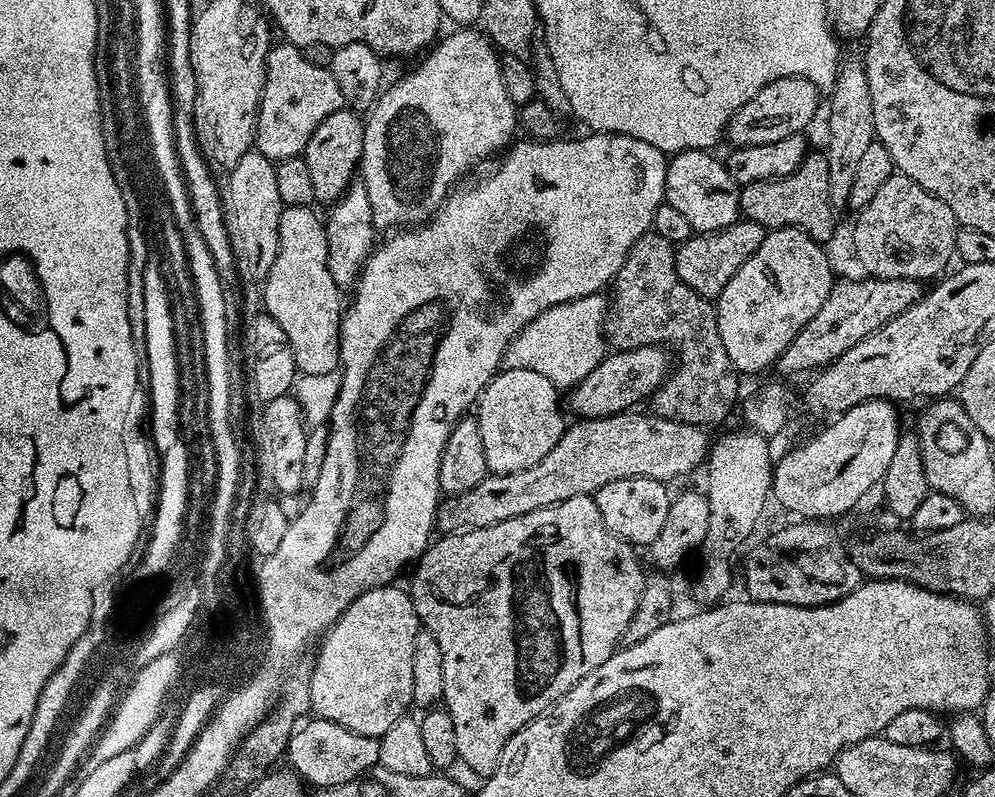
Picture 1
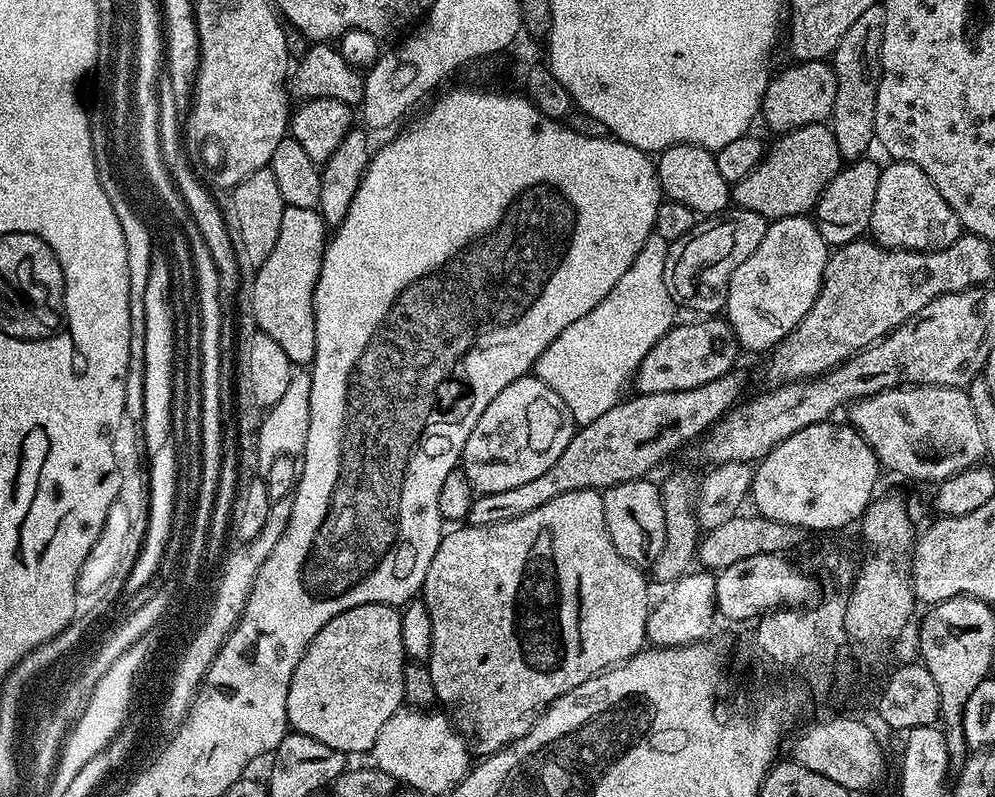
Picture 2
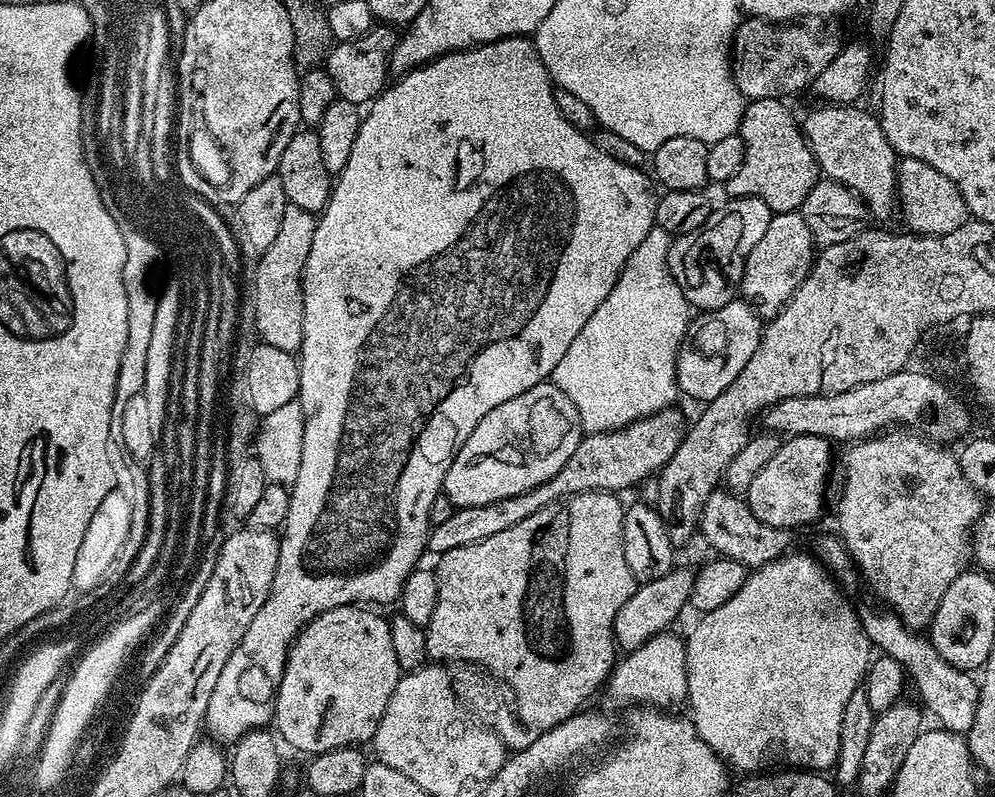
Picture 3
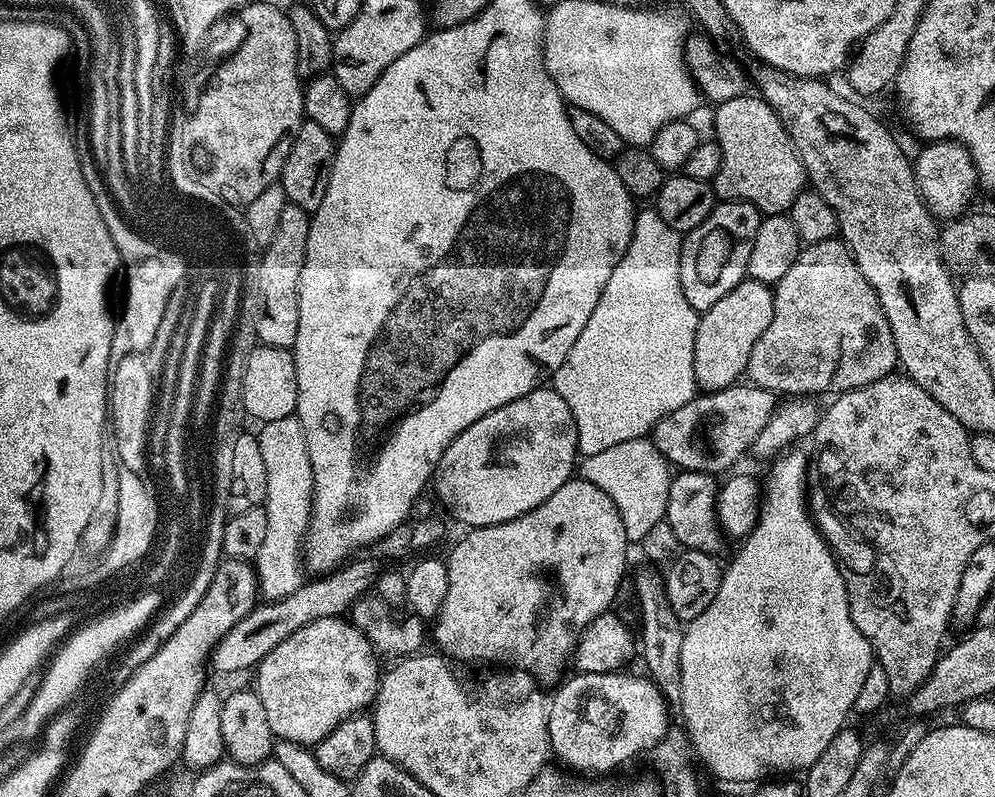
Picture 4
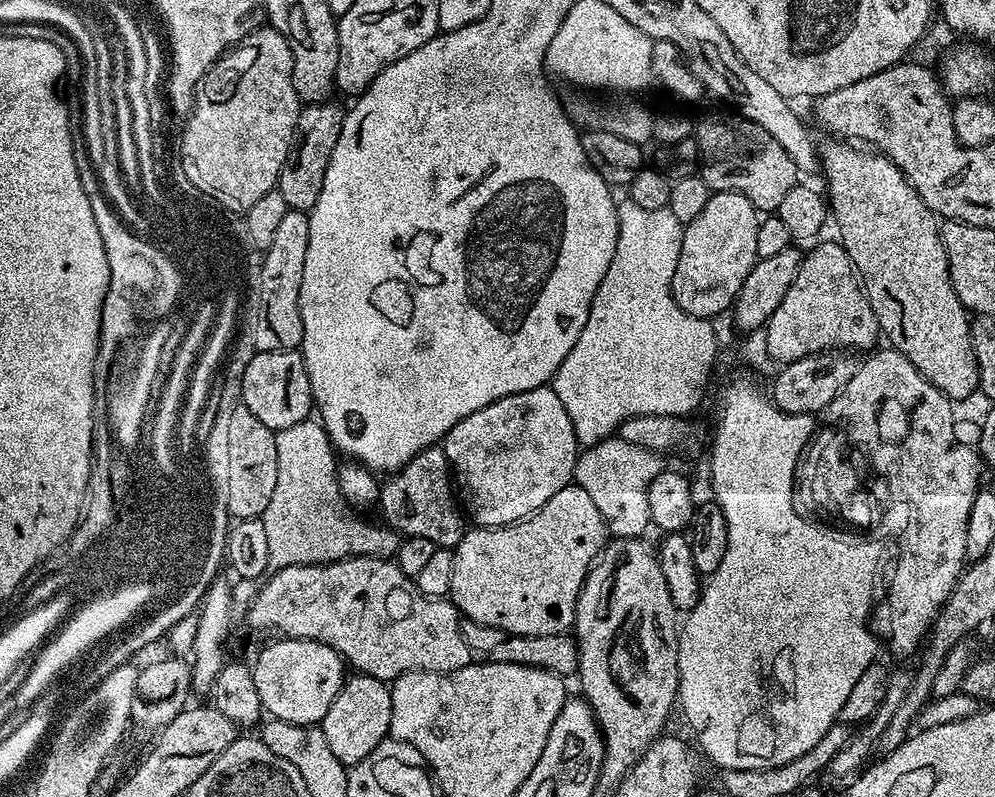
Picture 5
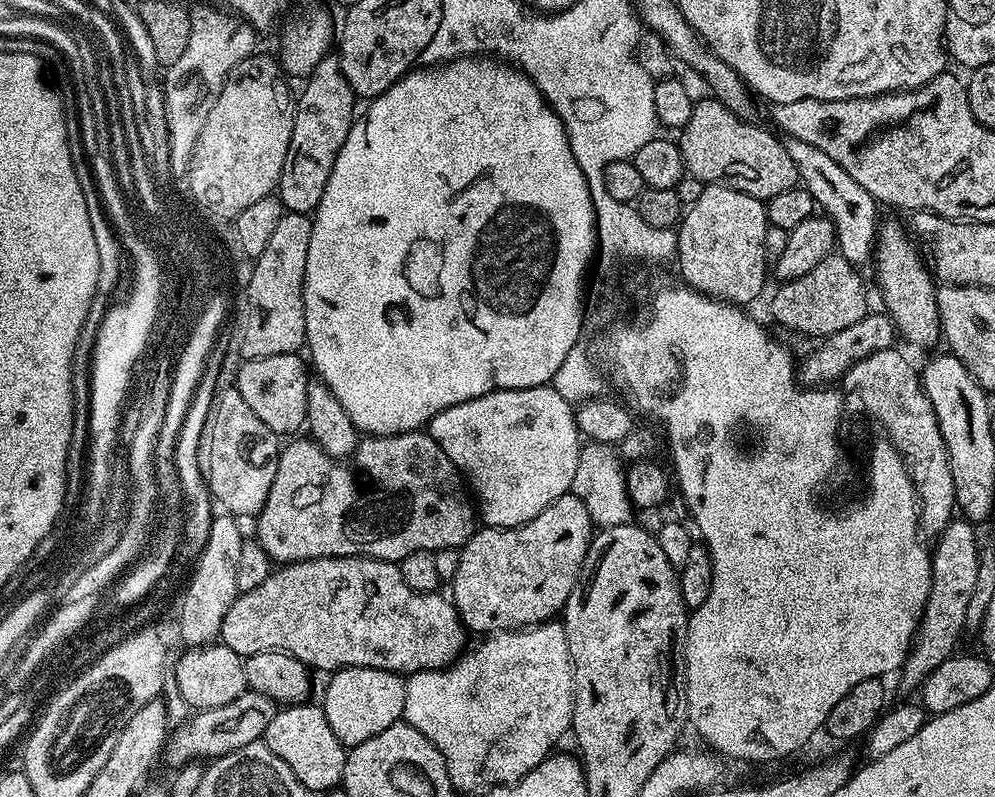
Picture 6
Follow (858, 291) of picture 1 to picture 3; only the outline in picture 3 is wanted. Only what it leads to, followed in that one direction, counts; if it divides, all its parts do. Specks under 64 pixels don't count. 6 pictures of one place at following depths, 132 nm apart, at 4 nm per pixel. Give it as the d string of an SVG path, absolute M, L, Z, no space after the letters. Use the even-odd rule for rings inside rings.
M676 406L663 408L646 418L636 420L632 424L627 424L625 428L619 428L613 432L587 433L578 442L578 450L574 450L574 454L570 454L566 466L562 466L562 470L558 470L558 474L554 474L554 478L534 486L528 492L514 494L514 498L502 498L498 502L490 502L486 506L456 508L450 514L447 522L438 522L431 525L426 541L427 551L439 554L450 550L458 550L458 546L470 546L474 542L482 542L482 538L491 538L494 534L498 534L498 530L507 530L509 526L518 526L518 522L530 518L530 514L550 506L555 500L565 496L573 496L579 492L615 492L620 494L623 493L623 488L632 488L635 484L642 483L647 476L652 475L653 477L666 466L666 462L670 462L670 458L674 458L674 450L678 450L678 446L684 441L686 420L684 424L684 416L678 409L679 407Z

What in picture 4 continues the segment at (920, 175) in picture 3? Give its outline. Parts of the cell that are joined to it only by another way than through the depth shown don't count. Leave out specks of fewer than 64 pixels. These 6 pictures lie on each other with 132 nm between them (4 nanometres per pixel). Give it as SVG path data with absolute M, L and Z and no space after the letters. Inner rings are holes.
M957 140L928 142L923 147L924 149L914 156L916 185L920 197L924 199L924 205L933 217L951 222L969 211L968 203L971 202L976 188L978 189L976 164L972 160L972 155L966 150L966 146L958 143Z

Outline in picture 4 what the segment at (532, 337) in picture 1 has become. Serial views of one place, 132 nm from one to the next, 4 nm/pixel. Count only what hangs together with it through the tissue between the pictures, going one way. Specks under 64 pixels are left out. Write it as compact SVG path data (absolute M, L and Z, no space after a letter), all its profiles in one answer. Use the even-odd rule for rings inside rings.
M655 210L637 211L630 246L626 246L626 254L622 254L618 266L614 266L614 274L610 274L610 282L606 282L606 290L602 290L602 298L598 298L598 306L594 306L582 334L578 334L574 346L570 346L570 354L566 354L566 362L562 362L562 366L558 366L558 370L552 375L550 387L559 394L562 402L566 402L566 406L570 406L570 414L574 418L574 426L578 434L576 447L581 457L599 454L602 450L614 446L615 443L647 437L663 416L678 410L678 406L686 406L686 402L690 402L698 394L698 385L694 374L694 340L698 334L700 316L696 308L690 306L690 302L686 302L686 294L682 290L682 282L680 281L681 243L681 233L676 232L670 226L666 226L666 222L662 222L662 218Z

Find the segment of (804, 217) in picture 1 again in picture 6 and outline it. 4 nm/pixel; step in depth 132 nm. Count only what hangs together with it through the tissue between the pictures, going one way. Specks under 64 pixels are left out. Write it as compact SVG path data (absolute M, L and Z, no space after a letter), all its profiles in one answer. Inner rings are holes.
M715 98L707 99L697 99L693 103L690 122L686 122L686 126L679 129L678 132L680 153L684 159L684 171L687 175L698 178L705 186L727 184L730 188L736 188L739 192L745 192L765 202L774 198L774 194L782 194L782 190L797 187L800 175L794 166L794 158L790 158L787 143L775 131L772 131L773 133L767 132L766 129L751 124L751 119L734 115L719 100Z

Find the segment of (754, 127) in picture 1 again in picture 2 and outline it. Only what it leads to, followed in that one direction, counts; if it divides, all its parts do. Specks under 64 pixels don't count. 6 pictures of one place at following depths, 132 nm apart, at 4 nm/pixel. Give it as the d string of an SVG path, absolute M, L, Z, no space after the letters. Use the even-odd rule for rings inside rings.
M827 59L802 60L789 63L789 68L784 68L780 73L773 75L768 82L768 89L764 91L764 103L762 105L762 121L772 134L793 132L796 128L810 126L811 124L825 123L831 117L834 110L834 94L838 94L838 82Z

